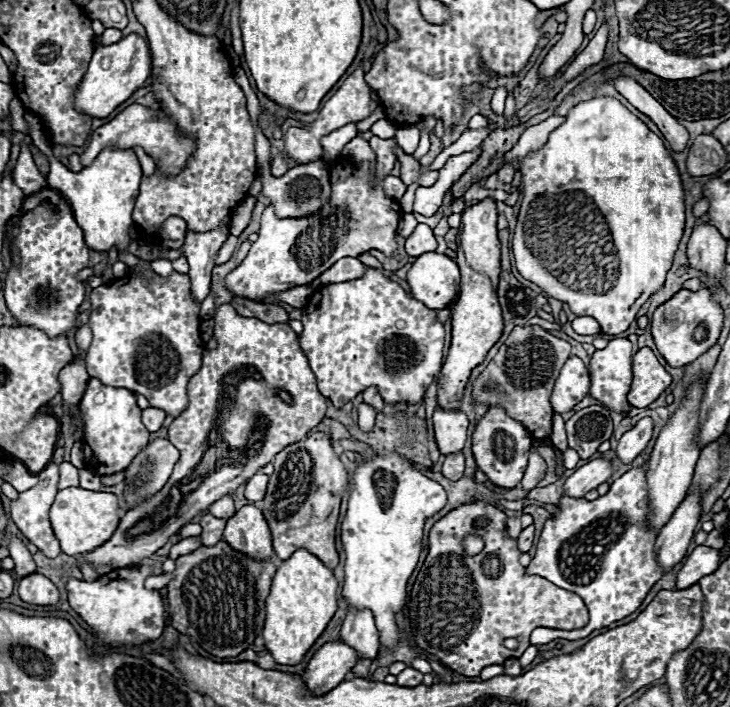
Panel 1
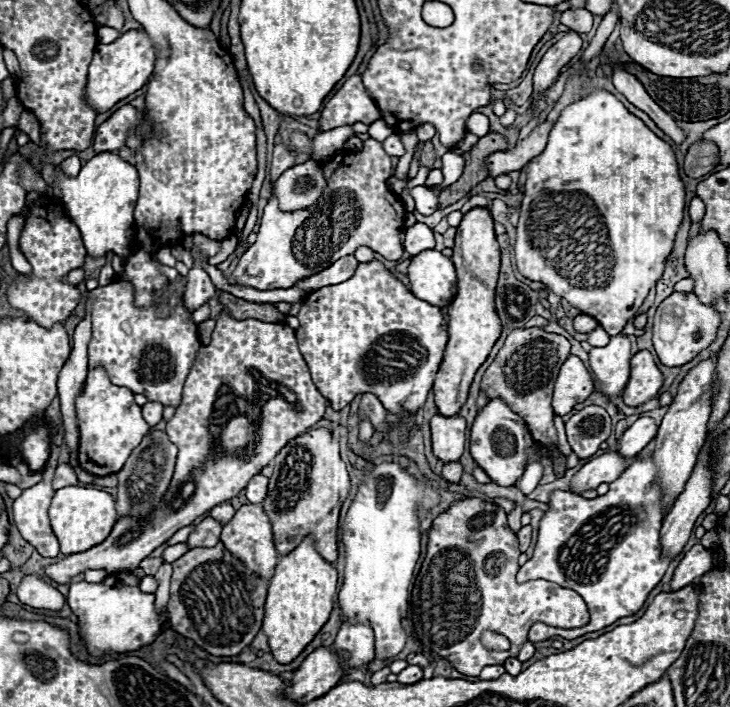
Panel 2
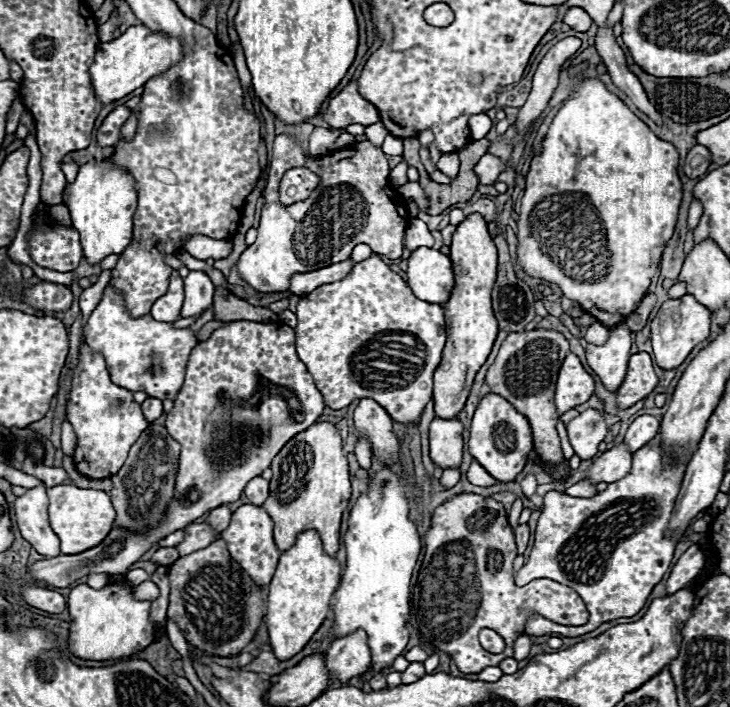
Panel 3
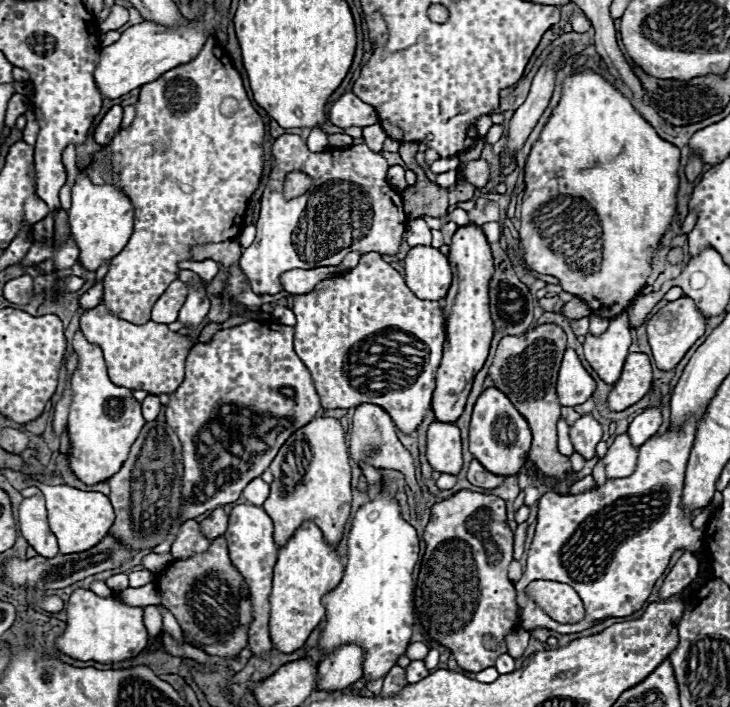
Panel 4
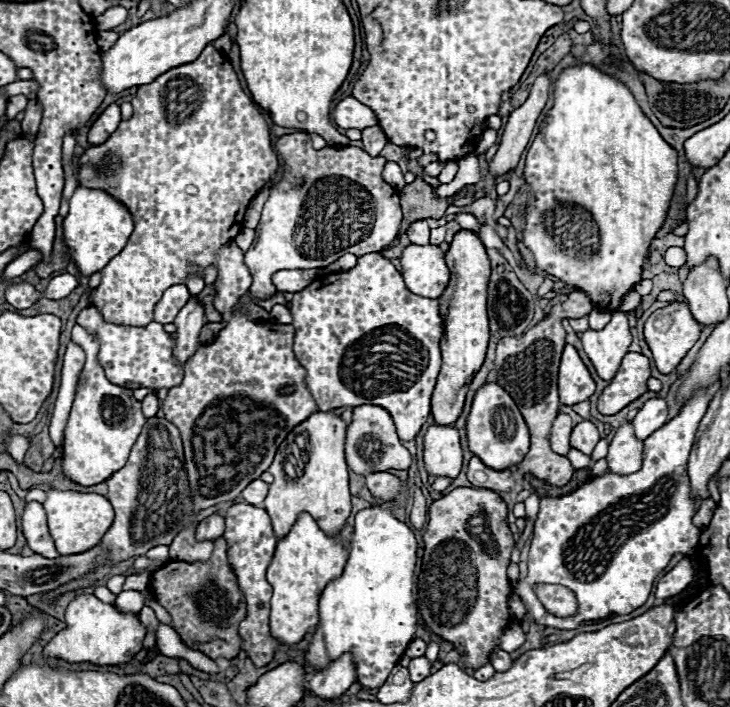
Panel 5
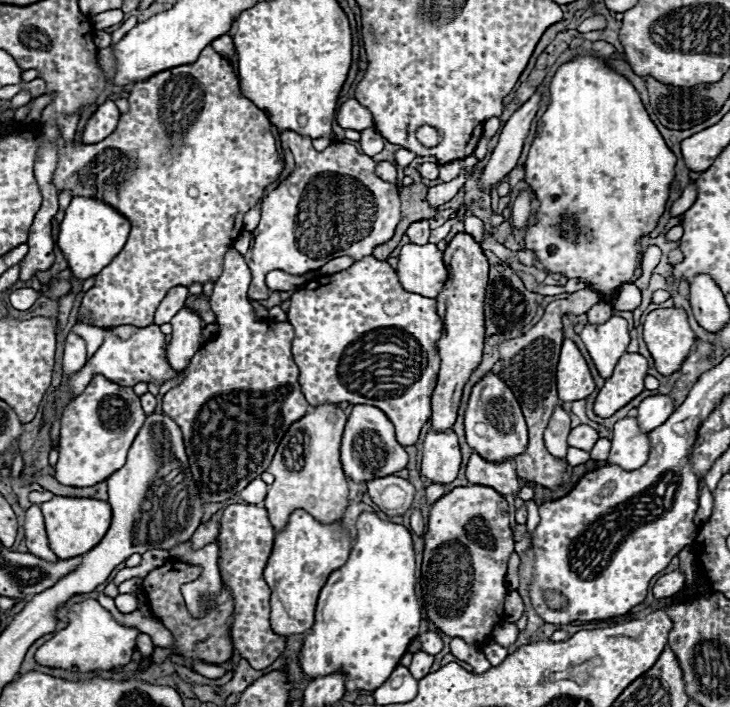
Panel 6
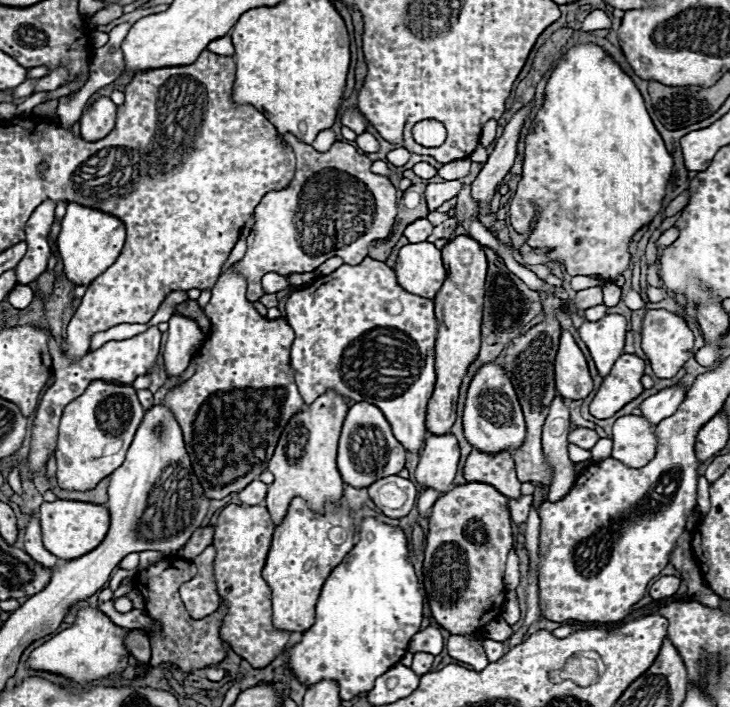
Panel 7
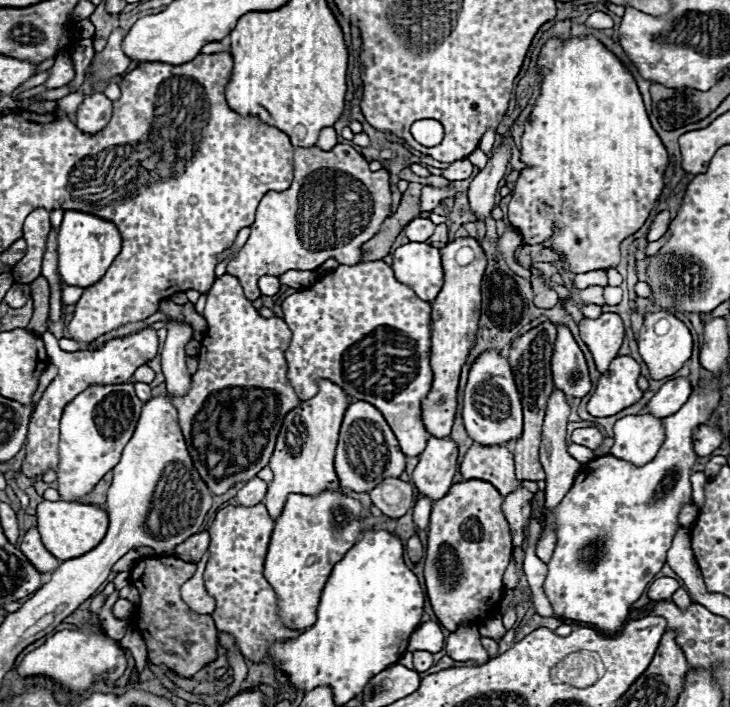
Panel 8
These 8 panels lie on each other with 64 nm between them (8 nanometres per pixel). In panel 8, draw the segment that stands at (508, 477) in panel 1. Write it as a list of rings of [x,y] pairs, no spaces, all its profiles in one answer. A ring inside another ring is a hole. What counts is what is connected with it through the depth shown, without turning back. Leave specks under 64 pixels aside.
[[[496,350],[482,352],[470,372],[464,390],[464,426],[468,436],[478,444],[504,444],[522,434],[522,404],[520,394],[506,358]]]

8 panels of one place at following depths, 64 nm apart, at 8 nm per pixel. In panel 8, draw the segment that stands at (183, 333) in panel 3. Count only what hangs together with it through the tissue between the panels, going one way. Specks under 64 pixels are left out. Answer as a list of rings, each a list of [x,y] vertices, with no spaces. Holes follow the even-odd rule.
[[[142,330],[134,336],[110,340],[104,348],[92,351],[67,352],[59,348],[58,340],[52,333],[46,331],[42,336],[47,355],[58,369],[56,378],[46,388],[42,400],[34,406],[32,418],[30,418],[30,430],[28,430],[28,444],[26,444],[26,456],[22,460],[22,474],[26,478],[36,478],[46,474],[48,470],[58,470],[58,422],[62,416],[64,406],[80,392],[84,392],[90,386],[106,386],[106,384],[122,384],[128,382],[134,374],[134,370],[142,364],[146,364],[150,358],[158,352],[158,338],[154,330]]]

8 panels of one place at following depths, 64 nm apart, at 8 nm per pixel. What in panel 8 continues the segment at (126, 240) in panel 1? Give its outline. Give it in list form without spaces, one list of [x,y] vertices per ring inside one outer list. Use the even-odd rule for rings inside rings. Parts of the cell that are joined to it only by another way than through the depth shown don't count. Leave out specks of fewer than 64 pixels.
[[[64,212],[64,220],[58,230],[58,274],[68,286],[88,288],[106,274],[106,268],[110,268],[120,248],[120,232],[108,220],[84,212]]]

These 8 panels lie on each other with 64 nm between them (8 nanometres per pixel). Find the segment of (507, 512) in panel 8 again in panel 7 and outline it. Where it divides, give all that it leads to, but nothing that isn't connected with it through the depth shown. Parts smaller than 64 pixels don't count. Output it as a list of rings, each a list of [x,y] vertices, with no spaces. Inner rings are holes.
[[[518,496],[518,498],[508,498],[508,510],[510,518],[516,524],[526,522],[532,506],[532,496]]]

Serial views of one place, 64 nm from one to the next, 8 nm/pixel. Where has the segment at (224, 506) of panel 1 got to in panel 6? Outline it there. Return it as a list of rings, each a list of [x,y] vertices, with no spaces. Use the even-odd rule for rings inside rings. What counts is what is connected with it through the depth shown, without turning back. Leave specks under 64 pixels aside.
[[[214,520],[200,524],[200,526],[198,526],[198,530],[194,532],[192,540],[190,540],[190,544],[192,544],[192,550],[200,550],[200,548],[204,548],[206,544],[212,544],[212,542],[216,542],[218,528],[220,528],[220,524],[218,524],[218,522],[214,522]]]

